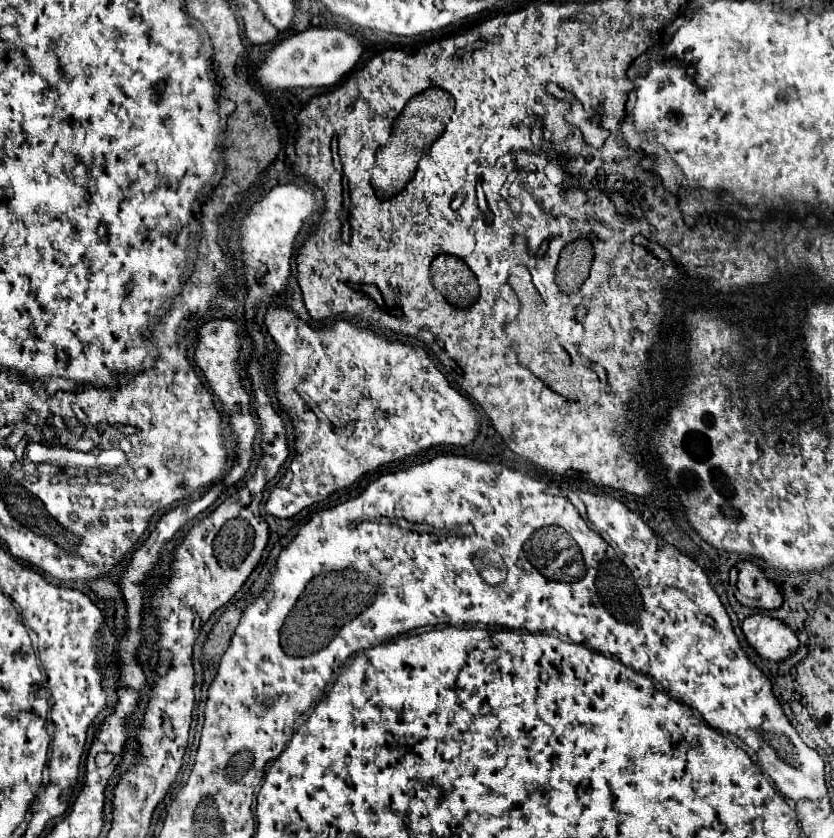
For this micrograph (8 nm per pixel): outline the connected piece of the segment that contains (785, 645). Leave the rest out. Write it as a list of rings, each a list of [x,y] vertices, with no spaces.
[[[752,614],[742,622],[746,642],[758,652],[760,658],[782,662],[798,650],[796,634],[780,620]]]

